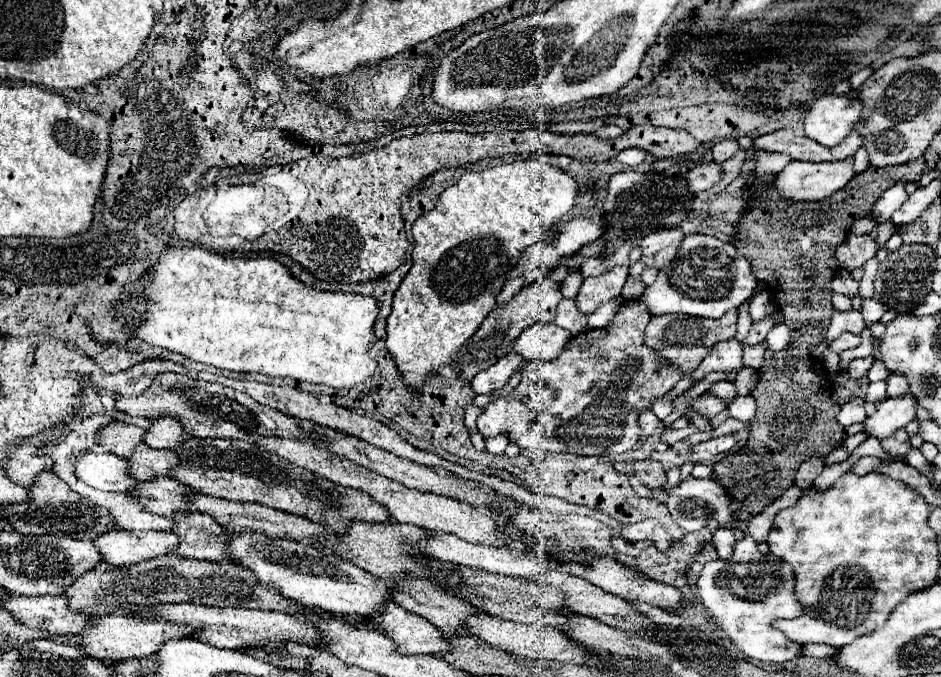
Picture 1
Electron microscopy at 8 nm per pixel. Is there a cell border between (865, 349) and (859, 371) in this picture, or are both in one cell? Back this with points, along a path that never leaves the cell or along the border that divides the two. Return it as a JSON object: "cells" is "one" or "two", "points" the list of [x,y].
{"cells":"two","points":[[847,371],[849,363],[852,360],[855,360],[856,358],[866,358],[866,356],[873,355]]}

